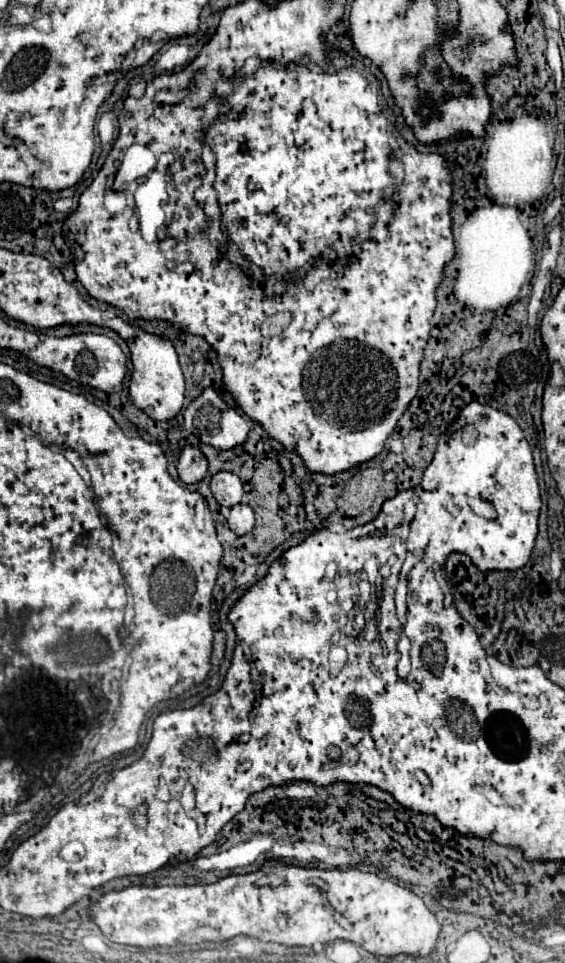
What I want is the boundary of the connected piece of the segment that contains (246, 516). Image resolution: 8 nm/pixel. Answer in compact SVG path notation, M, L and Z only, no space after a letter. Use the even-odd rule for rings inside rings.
M236 504L234 508L230 508L228 526L238 536L244 536L244 534L252 532L252 528L254 528L254 512L252 512L252 508L246 506L246 504Z

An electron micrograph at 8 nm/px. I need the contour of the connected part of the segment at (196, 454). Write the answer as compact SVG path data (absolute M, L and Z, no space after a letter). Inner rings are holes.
M184 446L178 458L178 476L186 484L200 482L208 472L208 460L196 446Z

